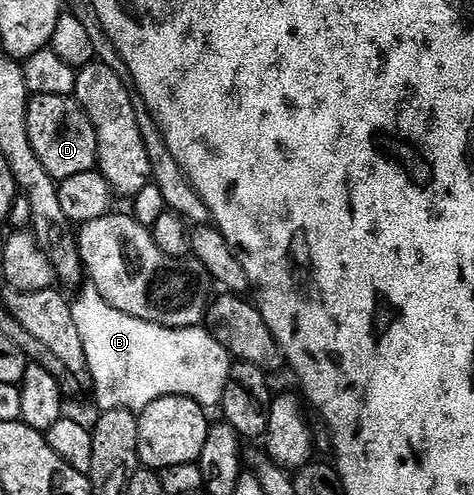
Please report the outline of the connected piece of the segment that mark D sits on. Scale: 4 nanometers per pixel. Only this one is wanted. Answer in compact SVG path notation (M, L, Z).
M33 95L26 104L28 140L32 140L32 152L40 156L40 164L55 182L68 180L68 176L80 176L94 170L98 164L98 137L86 109L71 96Z

